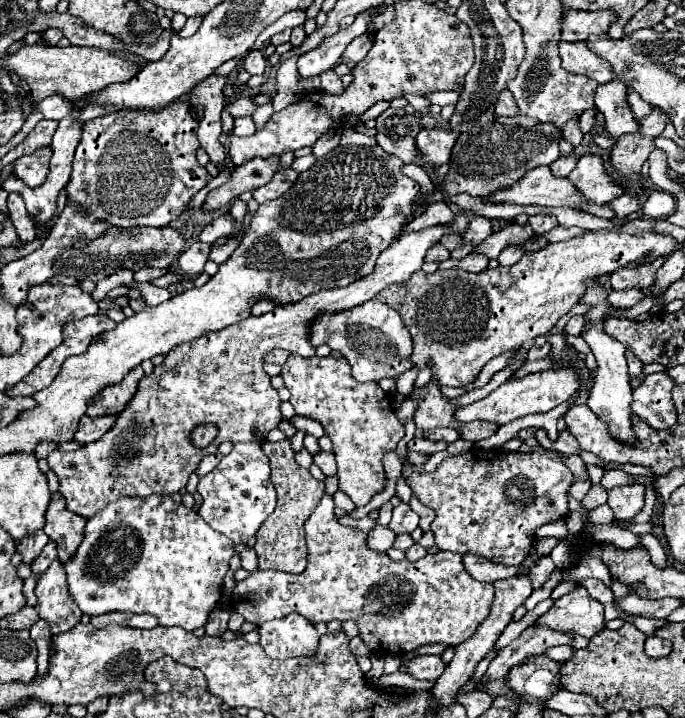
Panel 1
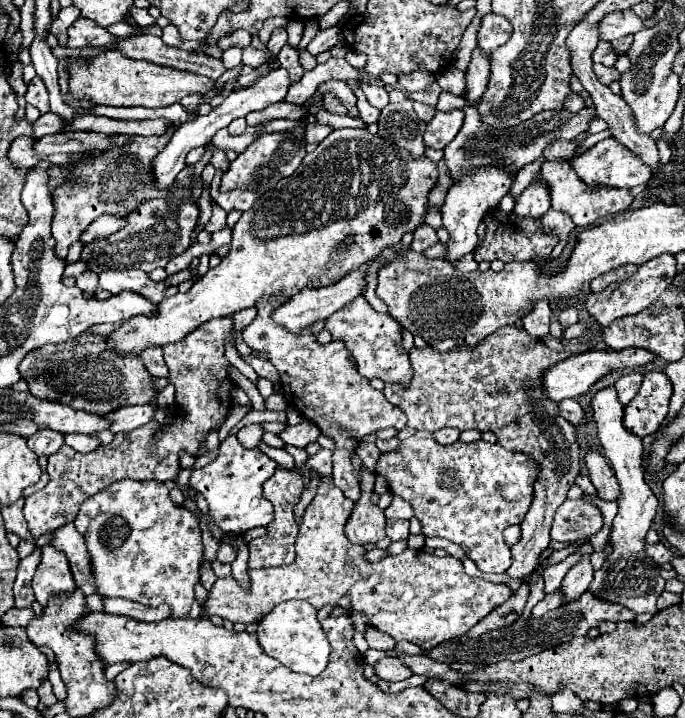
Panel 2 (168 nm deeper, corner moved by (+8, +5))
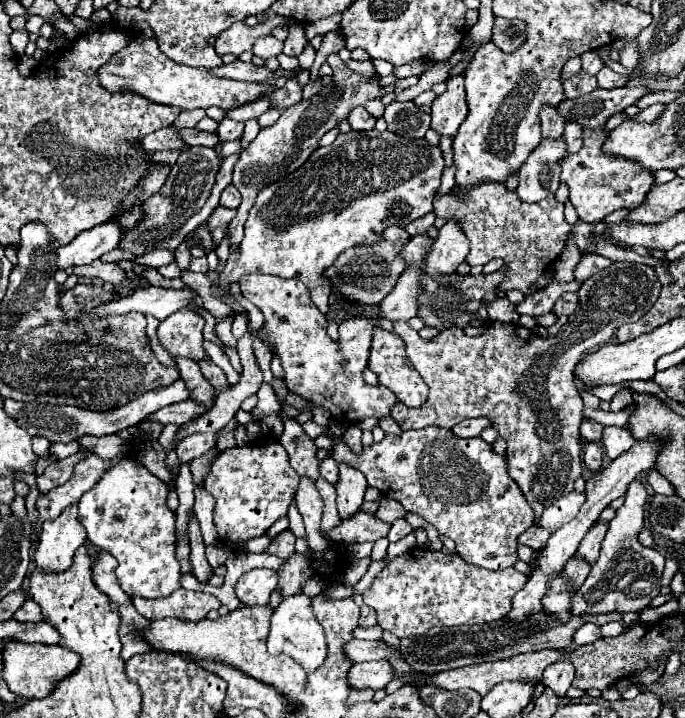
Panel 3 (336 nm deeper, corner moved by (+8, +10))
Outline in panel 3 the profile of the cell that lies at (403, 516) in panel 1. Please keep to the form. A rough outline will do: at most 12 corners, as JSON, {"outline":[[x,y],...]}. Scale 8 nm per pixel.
{"outline":[[398,518],[388,532],[388,540],[404,538],[412,532],[406,518]]}

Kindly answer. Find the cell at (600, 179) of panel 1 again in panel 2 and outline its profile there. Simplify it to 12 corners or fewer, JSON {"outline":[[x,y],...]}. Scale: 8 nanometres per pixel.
{"outline":[[614,137],[572,161],[588,185],[632,189],[652,169]]}

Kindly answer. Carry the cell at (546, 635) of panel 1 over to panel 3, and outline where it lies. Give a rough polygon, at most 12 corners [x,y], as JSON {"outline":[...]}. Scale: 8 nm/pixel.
{"outline":[[568,560],[562,576],[576,592],[590,568],[584,560]]}

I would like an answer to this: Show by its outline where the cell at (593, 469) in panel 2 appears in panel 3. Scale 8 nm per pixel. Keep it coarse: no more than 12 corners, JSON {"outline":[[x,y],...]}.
{"outline":[[600,444],[584,448],[584,464],[598,474],[604,462],[604,448]]}

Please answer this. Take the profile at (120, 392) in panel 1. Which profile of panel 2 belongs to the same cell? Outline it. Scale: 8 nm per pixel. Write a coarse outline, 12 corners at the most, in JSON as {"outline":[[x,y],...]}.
{"outline":[[82,333],[28,353],[34,397],[106,415],[156,403],[140,357]]}

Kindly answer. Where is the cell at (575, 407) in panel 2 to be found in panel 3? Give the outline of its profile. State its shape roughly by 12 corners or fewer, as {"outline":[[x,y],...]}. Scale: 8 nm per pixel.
{"outline":[[582,418],[580,432],[586,440],[600,440],[602,424]]}

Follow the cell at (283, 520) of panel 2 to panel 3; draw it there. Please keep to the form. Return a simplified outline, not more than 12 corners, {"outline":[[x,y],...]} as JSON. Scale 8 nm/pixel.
{"outline":[[284,530],[272,538],[266,554],[288,558],[296,536]]}

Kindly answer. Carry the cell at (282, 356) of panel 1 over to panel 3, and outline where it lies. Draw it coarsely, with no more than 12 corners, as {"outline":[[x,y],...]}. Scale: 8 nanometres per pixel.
{"outline":[[238,313],[232,323],[232,333],[238,340],[248,330],[248,313]]}

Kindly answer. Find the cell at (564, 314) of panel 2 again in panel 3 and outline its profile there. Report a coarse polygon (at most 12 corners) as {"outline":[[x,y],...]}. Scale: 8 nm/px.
{"outline":[[564,294],[554,304],[558,316],[572,316],[578,308],[576,294]]}

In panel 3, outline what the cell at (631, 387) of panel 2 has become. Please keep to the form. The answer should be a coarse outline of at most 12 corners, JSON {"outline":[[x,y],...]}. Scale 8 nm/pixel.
{"outline":[[620,388],[610,402],[610,410],[626,408],[632,404],[636,390]]}

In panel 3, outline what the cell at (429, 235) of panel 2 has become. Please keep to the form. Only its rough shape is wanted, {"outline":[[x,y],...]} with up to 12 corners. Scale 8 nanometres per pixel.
{"outline":[[434,212],[406,226],[410,236],[426,234],[434,224]]}

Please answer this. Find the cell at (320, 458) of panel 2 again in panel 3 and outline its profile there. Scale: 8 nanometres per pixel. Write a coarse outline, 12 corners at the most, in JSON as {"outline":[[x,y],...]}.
{"outline":[[332,456],[320,460],[320,476],[330,484],[338,480],[338,462]]}

